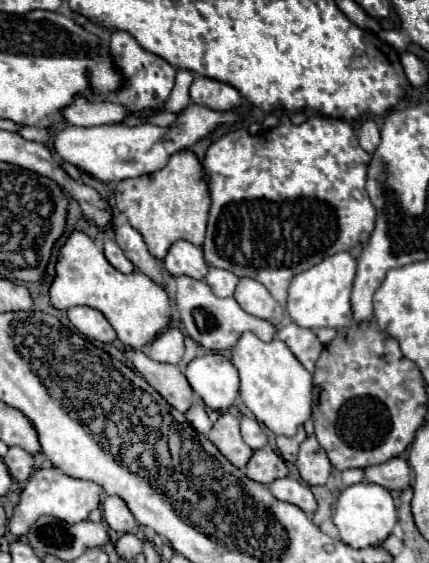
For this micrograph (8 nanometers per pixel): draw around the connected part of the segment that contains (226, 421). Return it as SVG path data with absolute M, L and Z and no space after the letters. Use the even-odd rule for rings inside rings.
M223 412L209 432L209 440L221 450L221 454L239 470L243 470L253 456L253 450L243 442L239 434L239 416L233 412Z

